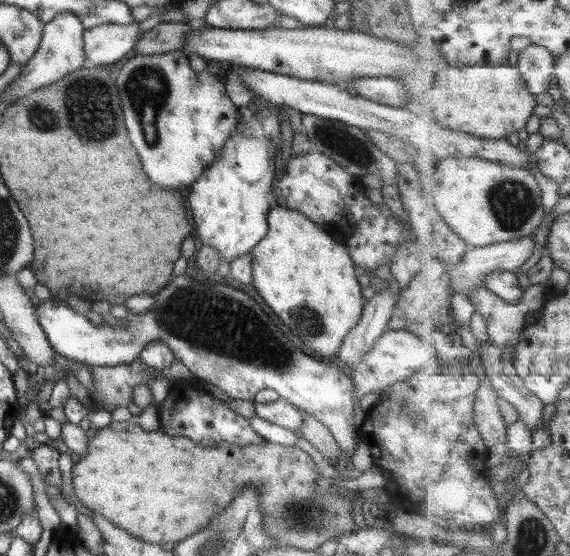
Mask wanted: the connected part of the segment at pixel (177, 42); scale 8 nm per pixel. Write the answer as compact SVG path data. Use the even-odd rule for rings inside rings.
M160 22L144 31L134 44L135 55L162 55L184 49L185 34L190 30L186 23Z

